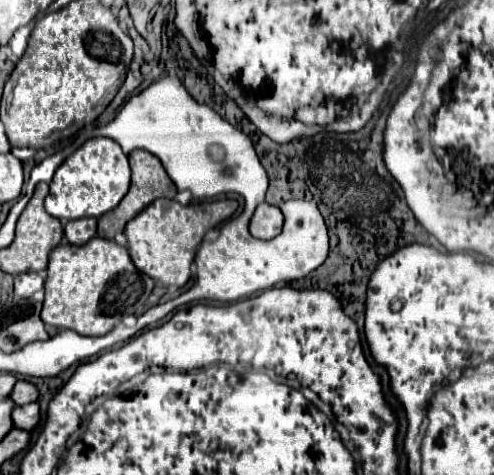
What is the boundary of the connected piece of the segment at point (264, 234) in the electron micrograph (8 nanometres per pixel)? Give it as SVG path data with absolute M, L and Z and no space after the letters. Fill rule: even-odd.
M264 202L256 208L250 220L250 234L260 240L270 240L282 232L282 224L284 224L284 216L280 208Z

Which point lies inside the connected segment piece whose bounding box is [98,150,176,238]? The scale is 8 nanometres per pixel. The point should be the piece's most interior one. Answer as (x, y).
(149, 179)

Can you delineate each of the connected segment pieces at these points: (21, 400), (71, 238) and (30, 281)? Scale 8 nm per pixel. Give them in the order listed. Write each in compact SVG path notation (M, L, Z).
M20 380L20 382L14 386L14 392L12 392L10 398L12 398L18 406L24 406L24 404L36 402L36 400L38 400L38 388L36 388L32 382Z
M70 220L66 226L64 226L64 236L70 244L86 244L90 238L96 236L96 220Z
M18 274L14 278L14 292L20 298L30 298L34 292L42 290L44 280L40 278L40 274Z

